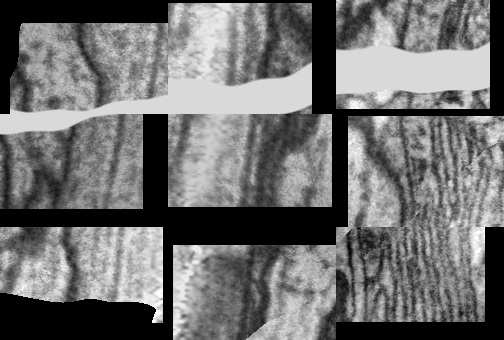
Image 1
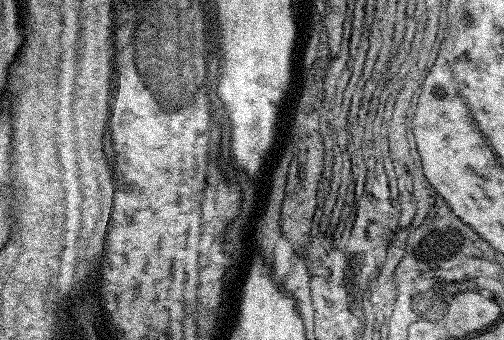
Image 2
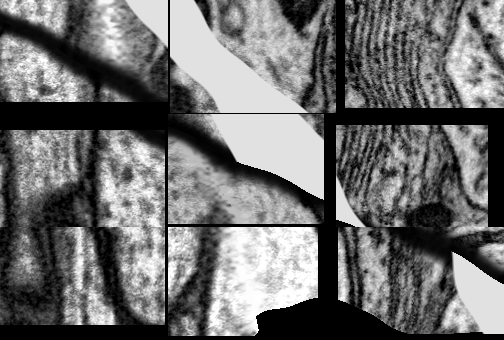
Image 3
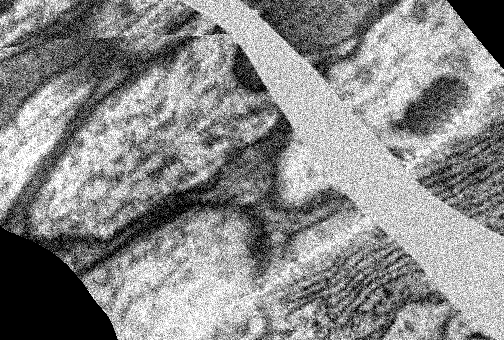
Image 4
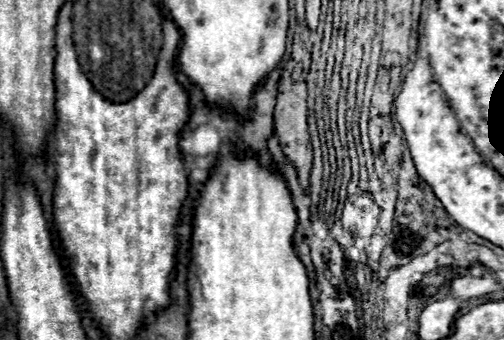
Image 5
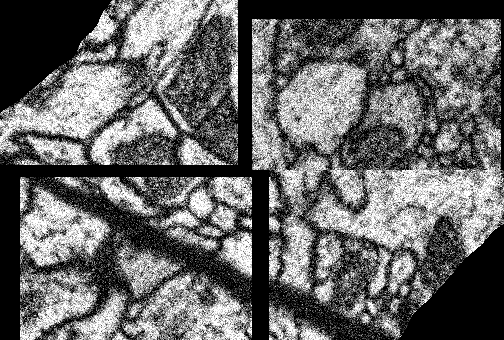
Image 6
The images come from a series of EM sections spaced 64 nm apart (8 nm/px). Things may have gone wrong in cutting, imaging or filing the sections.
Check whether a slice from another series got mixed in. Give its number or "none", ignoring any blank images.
6

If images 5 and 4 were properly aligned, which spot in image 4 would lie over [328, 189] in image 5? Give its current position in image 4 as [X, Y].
[307, 282]

